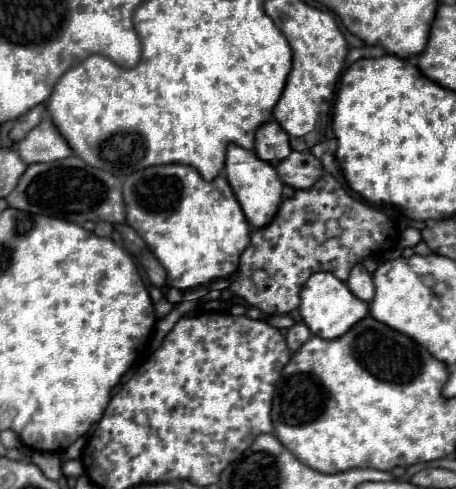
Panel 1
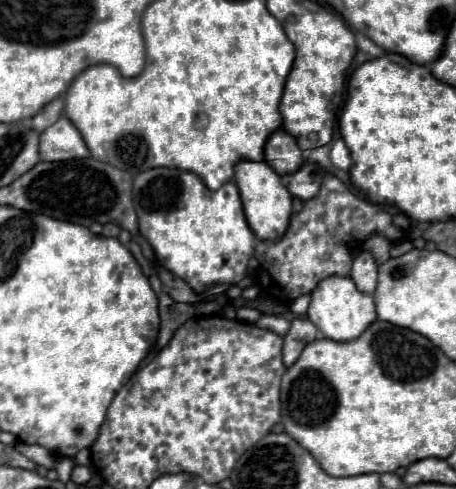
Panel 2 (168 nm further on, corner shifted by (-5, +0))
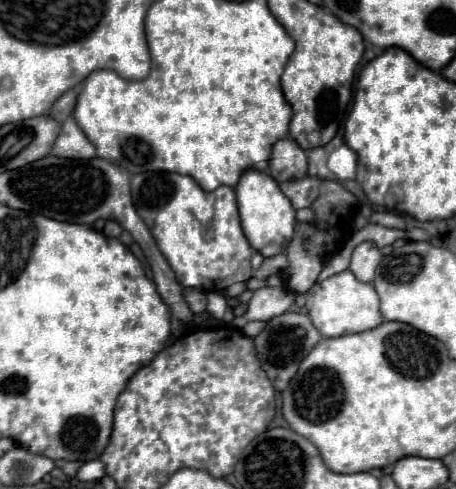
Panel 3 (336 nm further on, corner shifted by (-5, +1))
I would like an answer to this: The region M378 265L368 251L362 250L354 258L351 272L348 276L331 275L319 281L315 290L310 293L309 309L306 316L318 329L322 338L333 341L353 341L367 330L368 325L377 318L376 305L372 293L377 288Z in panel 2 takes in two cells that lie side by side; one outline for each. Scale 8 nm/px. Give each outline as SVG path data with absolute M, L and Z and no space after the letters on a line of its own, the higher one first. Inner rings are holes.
M364 250L359 252L353 260L349 276L361 293L372 294L375 291L378 282L378 265L371 253Z
M331 275L322 279L310 295L311 301L306 316L322 338L339 342L353 341L367 330L368 325L378 319L373 295L358 291L349 275Z

